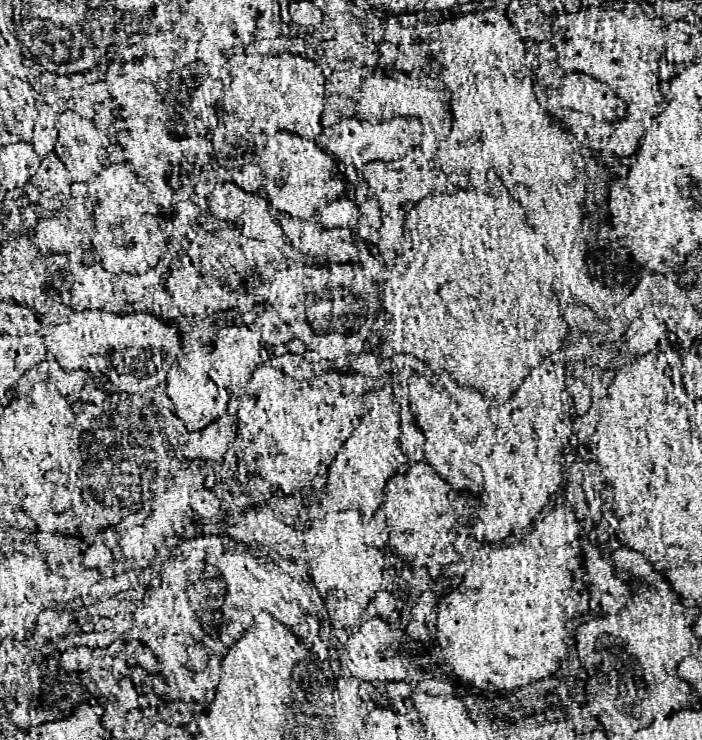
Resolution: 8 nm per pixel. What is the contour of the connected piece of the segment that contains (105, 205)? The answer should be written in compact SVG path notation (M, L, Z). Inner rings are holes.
M110 164L86 184L94 204L90 242L100 258L102 268L110 274L144 274L162 256L164 246L172 234L172 218L160 216L160 206L152 200L146 186L136 180L126 164Z

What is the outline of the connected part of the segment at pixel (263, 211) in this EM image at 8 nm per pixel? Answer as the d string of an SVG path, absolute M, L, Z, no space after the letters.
M248 194L244 198L244 210L240 216L240 230L244 236L254 240L270 240L280 234L280 228L268 214L268 202L258 194Z

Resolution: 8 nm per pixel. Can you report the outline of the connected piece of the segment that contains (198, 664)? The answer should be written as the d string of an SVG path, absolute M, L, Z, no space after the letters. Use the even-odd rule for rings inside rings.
M200 644L188 646L182 664L184 664L184 668L188 668L192 672L202 672L208 666L208 652Z

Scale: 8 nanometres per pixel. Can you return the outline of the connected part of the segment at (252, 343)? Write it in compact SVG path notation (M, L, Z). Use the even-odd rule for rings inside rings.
M256 324L226 325L222 327L222 330L218 330L212 346L214 348L210 352L210 376L218 386L226 388L228 392L234 392L248 378L256 362L261 360L259 357L262 348L260 328Z

